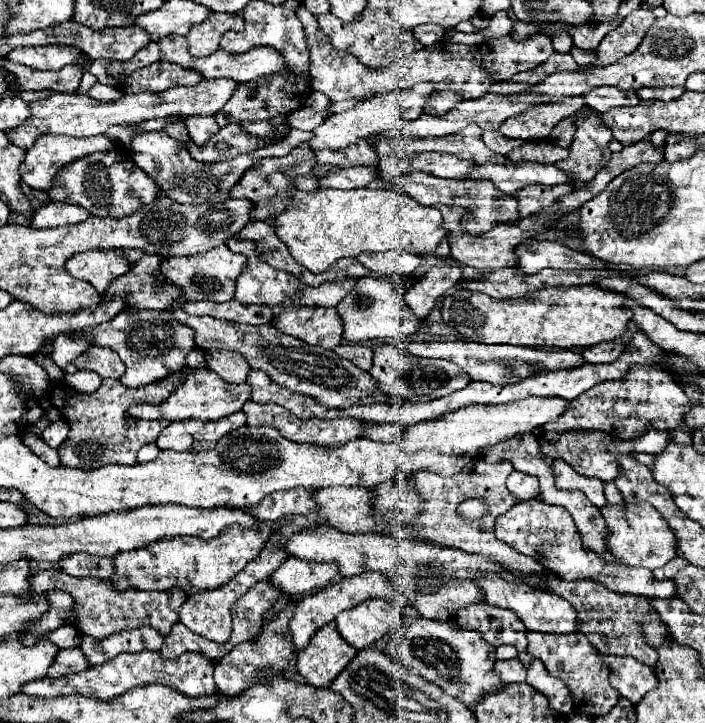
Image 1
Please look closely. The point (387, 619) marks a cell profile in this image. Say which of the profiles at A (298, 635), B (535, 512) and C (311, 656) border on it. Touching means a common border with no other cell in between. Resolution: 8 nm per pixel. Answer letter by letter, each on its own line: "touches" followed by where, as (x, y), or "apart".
A: touches (364, 601)
B: apart
C: touches (343, 637)

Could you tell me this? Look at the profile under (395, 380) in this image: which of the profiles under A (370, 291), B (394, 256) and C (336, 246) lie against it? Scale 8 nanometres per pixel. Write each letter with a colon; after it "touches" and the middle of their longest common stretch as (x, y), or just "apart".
A: touches (386, 341)
B: apart
C: apart

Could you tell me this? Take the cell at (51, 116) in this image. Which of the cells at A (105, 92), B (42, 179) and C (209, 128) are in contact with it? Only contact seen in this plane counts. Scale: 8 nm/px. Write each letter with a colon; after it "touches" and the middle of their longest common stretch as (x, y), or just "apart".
A: touches (104, 99)
B: touches (65, 135)
C: touches (200, 115)

